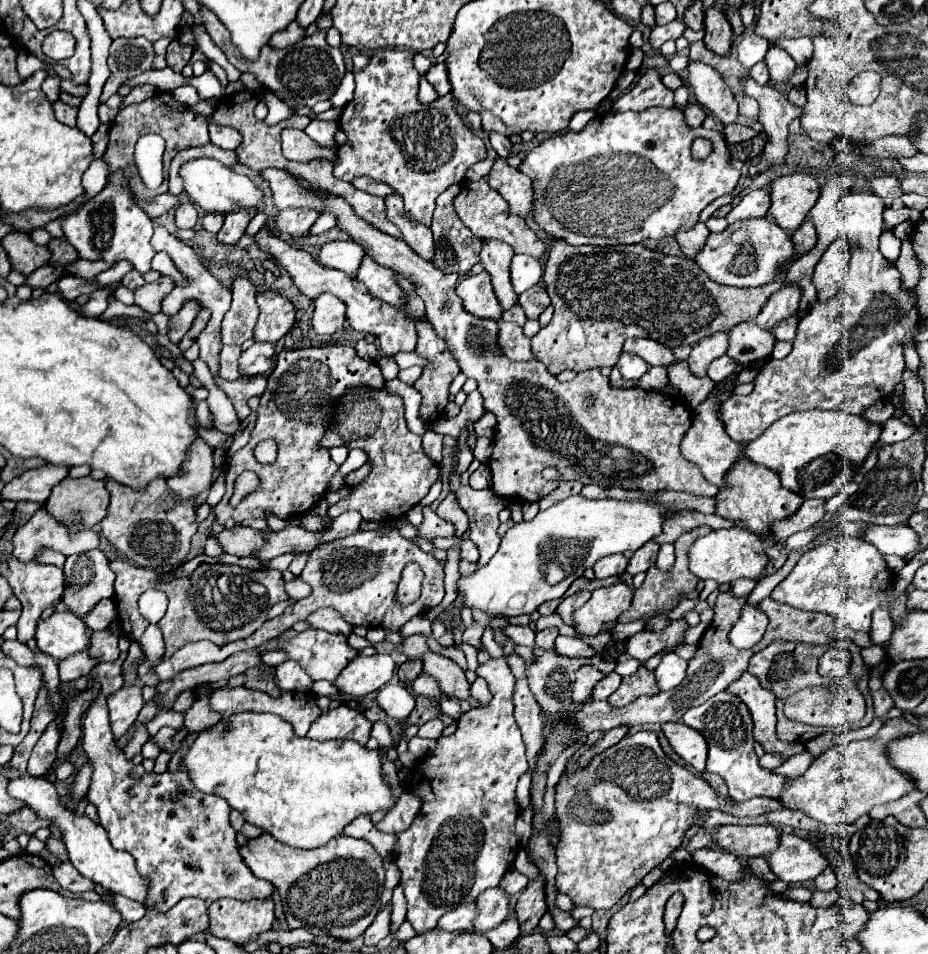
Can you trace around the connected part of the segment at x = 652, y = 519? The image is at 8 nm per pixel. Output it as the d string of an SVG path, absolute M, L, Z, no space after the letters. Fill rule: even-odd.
M570 496L540 512L534 520L520 522L510 528L504 534L498 552L486 566L478 564L472 576L460 576L456 596L462 598L464 608L482 610L484 614L488 614L488 618L512 618L520 614L532 614L542 602L562 598L568 586L576 578L580 578L586 568L592 568L596 560L616 552L638 550L662 532L662 524L666 518L680 512L684 510L660 504L654 498L588 500L582 496ZM560 552L570 558L572 572L556 586L550 586L546 584L546 566Z

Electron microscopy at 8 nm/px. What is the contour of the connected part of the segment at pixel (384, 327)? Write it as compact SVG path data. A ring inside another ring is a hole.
M262 228L258 232L258 246L260 250L264 252L270 252L274 256L274 260L278 264L284 266L284 270L292 276L294 284L300 288L300 292L304 292L308 298L316 298L320 292L330 292L334 296L338 296L346 306L348 306L348 322L354 330L358 332L364 332L364 334L374 334L380 342L380 348L384 354L388 356L394 356L396 352L412 352L414 346L416 346L416 328L414 328L414 322L408 320L400 308L396 306L390 306L386 304L384 300L378 300L374 298L368 288L358 282L354 276L348 276L340 270L334 270L334 268L326 268L326 266L320 266L306 250L298 250L298 248L292 248L288 242L284 242L278 234Z

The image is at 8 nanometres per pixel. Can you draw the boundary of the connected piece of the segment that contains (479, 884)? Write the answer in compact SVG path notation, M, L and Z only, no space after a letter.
M504 656L498 660L490 658L490 662L478 666L476 674L488 682L492 700L484 708L468 710L458 720L456 732L450 736L442 736L436 750L418 762L412 786L414 792L422 798L422 810L412 826L398 834L398 842L394 848L396 864L402 872L400 882L404 886L404 896L408 902L406 920L410 920L418 934L434 928L440 916L444 916L448 910L456 910L458 906L476 902L476 898L484 890L498 886L506 870L512 868L520 846L514 834L514 822L520 814L514 800L514 790L518 778L528 772L528 760L520 728L516 726L512 716L516 678Z

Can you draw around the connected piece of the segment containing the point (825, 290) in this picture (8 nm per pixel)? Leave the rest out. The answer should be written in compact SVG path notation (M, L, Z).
M838 238L828 246L828 250L822 254L820 262L816 264L814 286L818 290L820 302L830 300L838 292L838 288L844 280L844 274L848 270L848 262L850 262L850 260L838 260L838 256L844 256L844 254L850 258L848 242L846 242L846 238Z

